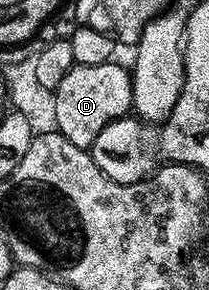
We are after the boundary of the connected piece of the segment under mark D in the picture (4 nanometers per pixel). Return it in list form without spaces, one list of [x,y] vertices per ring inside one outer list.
[[[118,60],[91,66],[76,64],[68,72],[68,76],[60,80],[60,84],[53,92],[59,125],[57,133],[72,140],[72,144],[83,148],[90,147],[96,136],[100,136],[100,132],[110,122],[127,117],[134,105],[134,83],[131,71],[127,67],[125,70]]]

